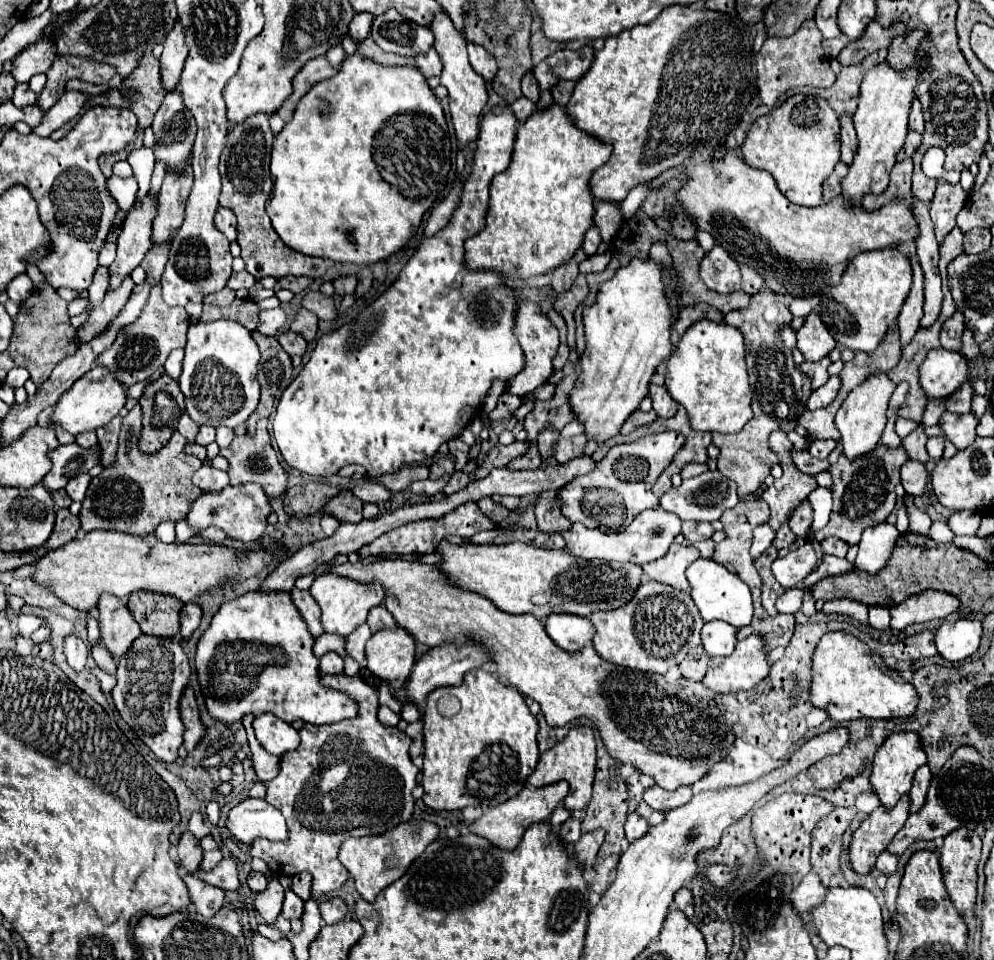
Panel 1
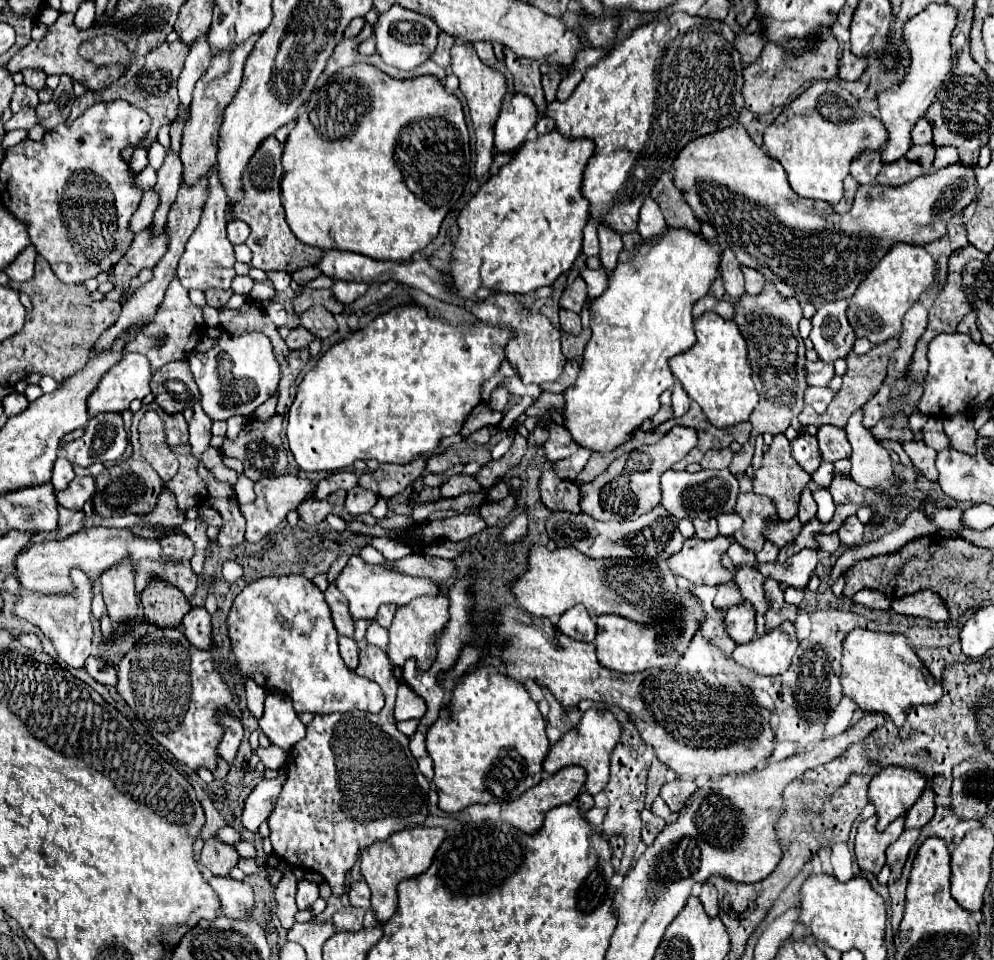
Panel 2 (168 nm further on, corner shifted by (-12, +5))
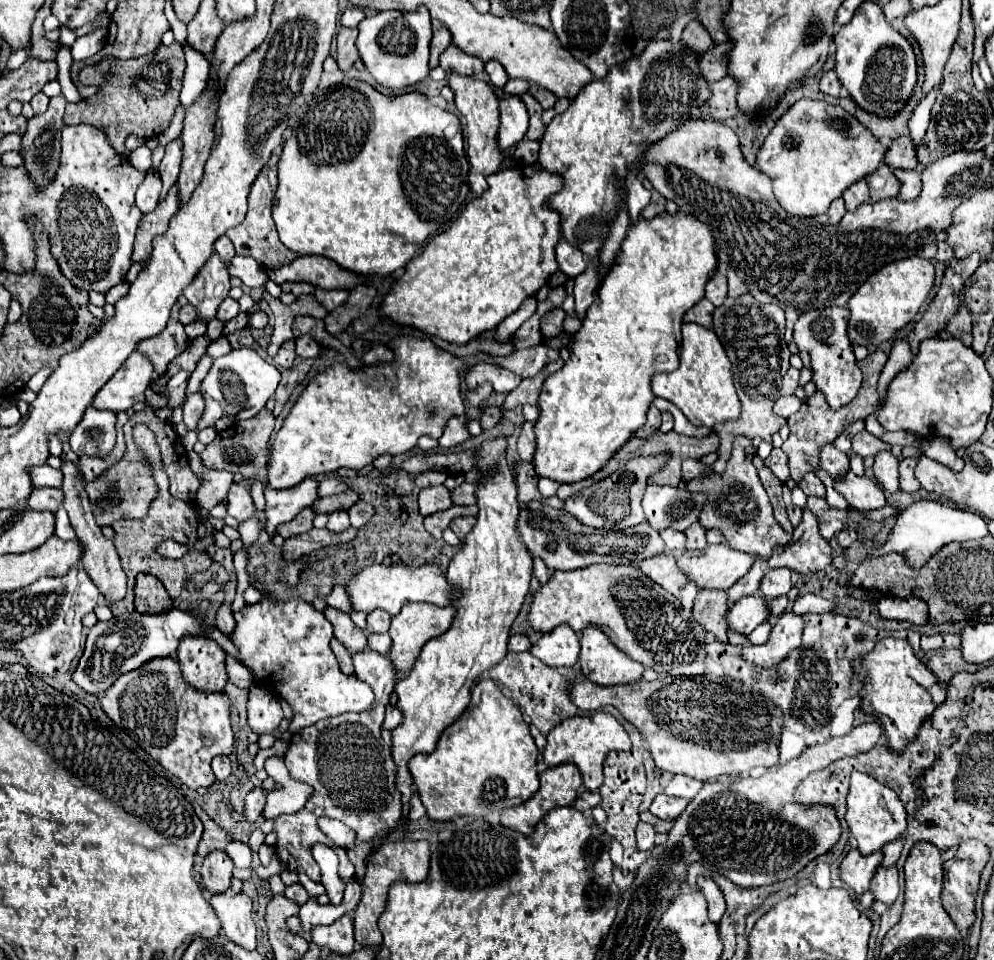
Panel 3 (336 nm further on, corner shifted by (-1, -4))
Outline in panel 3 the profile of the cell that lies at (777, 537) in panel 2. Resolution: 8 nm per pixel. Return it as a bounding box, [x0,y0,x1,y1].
[686,437,792,559]

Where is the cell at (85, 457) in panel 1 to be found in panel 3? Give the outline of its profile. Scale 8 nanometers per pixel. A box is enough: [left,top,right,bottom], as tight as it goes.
[70,407,116,457]

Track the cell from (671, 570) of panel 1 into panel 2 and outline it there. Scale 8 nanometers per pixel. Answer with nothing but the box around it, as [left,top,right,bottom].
[669,536,735,586]

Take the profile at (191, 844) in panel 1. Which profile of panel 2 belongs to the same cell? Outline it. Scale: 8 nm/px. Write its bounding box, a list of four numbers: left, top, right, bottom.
[201,838,239,876]

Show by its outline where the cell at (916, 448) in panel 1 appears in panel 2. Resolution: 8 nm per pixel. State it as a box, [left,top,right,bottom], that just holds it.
[903,440,937,482]

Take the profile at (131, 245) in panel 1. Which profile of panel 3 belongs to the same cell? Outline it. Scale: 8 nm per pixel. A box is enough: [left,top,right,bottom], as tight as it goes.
[158,139,182,201]

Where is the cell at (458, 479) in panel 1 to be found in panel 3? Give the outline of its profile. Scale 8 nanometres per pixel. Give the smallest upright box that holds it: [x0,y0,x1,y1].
[418,485,452,517]

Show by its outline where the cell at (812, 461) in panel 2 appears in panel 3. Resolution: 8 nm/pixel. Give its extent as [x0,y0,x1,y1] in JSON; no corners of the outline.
[764,447,790,481]

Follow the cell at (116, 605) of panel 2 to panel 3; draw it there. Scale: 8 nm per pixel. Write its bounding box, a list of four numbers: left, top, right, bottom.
[62,463,126,605]

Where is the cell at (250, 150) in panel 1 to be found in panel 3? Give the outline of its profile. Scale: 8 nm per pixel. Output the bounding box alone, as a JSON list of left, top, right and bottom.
[226,165,296,269]

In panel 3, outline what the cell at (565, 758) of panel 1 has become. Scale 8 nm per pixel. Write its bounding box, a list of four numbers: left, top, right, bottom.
[544,711,630,791]

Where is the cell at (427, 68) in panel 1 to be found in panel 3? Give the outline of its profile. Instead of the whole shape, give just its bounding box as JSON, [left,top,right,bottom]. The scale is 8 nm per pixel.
[430,21,452,69]

